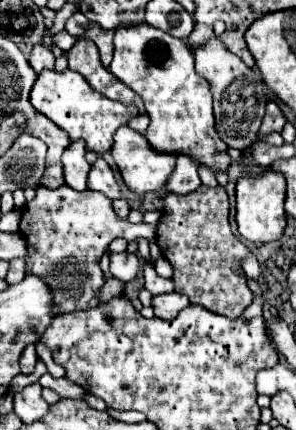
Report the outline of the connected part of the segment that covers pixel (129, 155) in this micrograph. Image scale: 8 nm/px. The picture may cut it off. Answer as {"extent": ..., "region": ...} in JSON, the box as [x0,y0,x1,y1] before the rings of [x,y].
{"extent":[111,125,177,195],"region":[[[127,125],[117,129],[111,153],[113,153],[113,159],[119,167],[119,171],[121,171],[125,185],[131,191],[135,191],[137,195],[165,187],[165,181],[169,179],[169,173],[173,173],[173,165],[177,161],[177,157],[169,157],[169,153],[153,153],[153,149],[149,149],[149,143],[145,141],[145,135],[129,129]]]}

